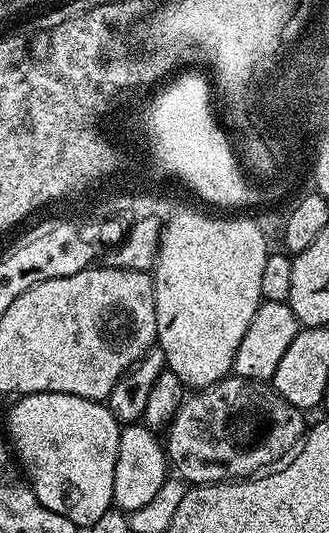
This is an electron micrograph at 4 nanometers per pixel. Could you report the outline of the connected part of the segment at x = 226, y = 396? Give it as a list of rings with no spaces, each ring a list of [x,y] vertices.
[[[228,376],[192,394],[192,398],[184,397],[177,416],[165,430],[170,465],[184,483],[225,482],[258,475],[286,459],[304,437],[304,411],[289,404],[268,383]]]

